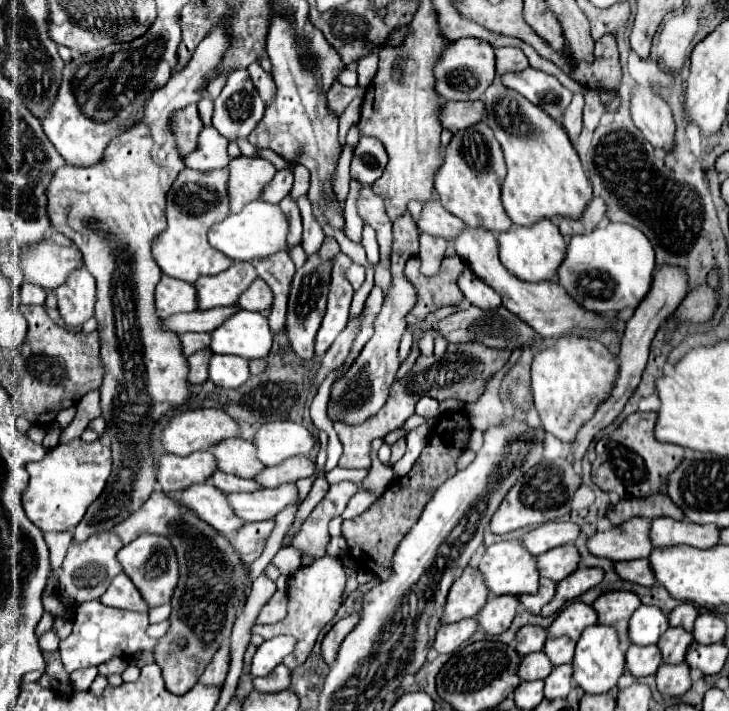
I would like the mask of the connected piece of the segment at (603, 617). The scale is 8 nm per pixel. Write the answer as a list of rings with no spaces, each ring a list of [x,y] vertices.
[[[609,591],[603,593],[595,603],[595,611],[599,615],[599,623],[601,625],[609,625],[617,629],[617,637],[621,641],[623,647],[629,645],[627,639],[627,625],[629,625],[629,617],[633,615],[633,611],[641,605],[639,597],[631,591]]]

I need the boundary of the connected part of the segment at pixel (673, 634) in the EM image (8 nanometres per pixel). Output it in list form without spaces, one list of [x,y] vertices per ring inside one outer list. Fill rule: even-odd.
[[[669,627],[669,631],[665,631],[665,635],[661,635],[657,643],[663,663],[683,663],[689,643],[693,643],[691,633],[681,627]]]

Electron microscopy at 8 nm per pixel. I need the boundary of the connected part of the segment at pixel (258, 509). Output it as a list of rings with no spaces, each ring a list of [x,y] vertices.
[[[281,485],[277,489],[261,489],[253,493],[229,493],[229,505],[245,521],[275,519],[289,505],[299,505],[299,491],[295,485]]]

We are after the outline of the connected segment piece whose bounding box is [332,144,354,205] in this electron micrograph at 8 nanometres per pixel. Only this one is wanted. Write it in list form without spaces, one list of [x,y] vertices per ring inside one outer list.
[[[348,144],[345,145],[341,152],[337,171],[333,178],[333,188],[337,195],[339,202],[344,205],[349,192],[349,183],[351,181],[350,176],[350,164],[353,157],[354,149]]]

